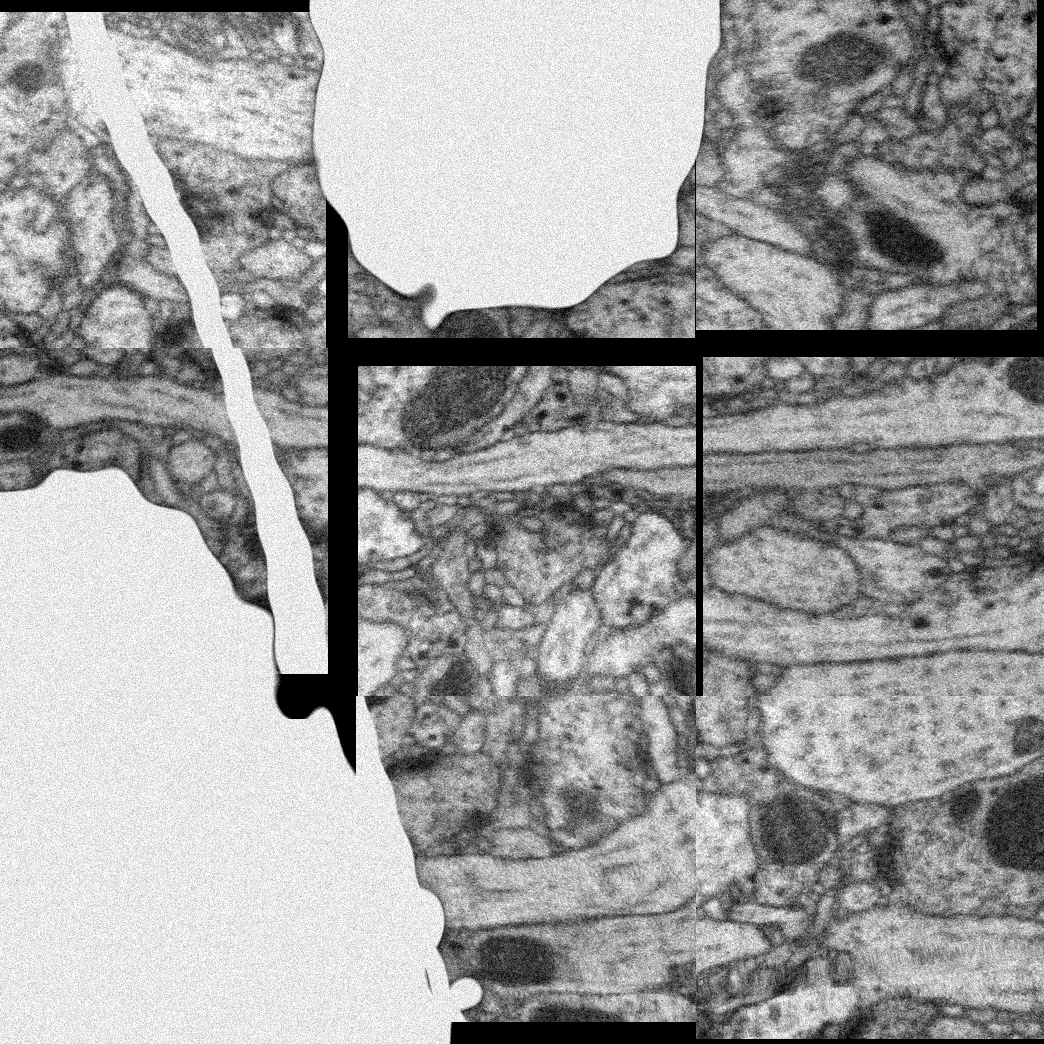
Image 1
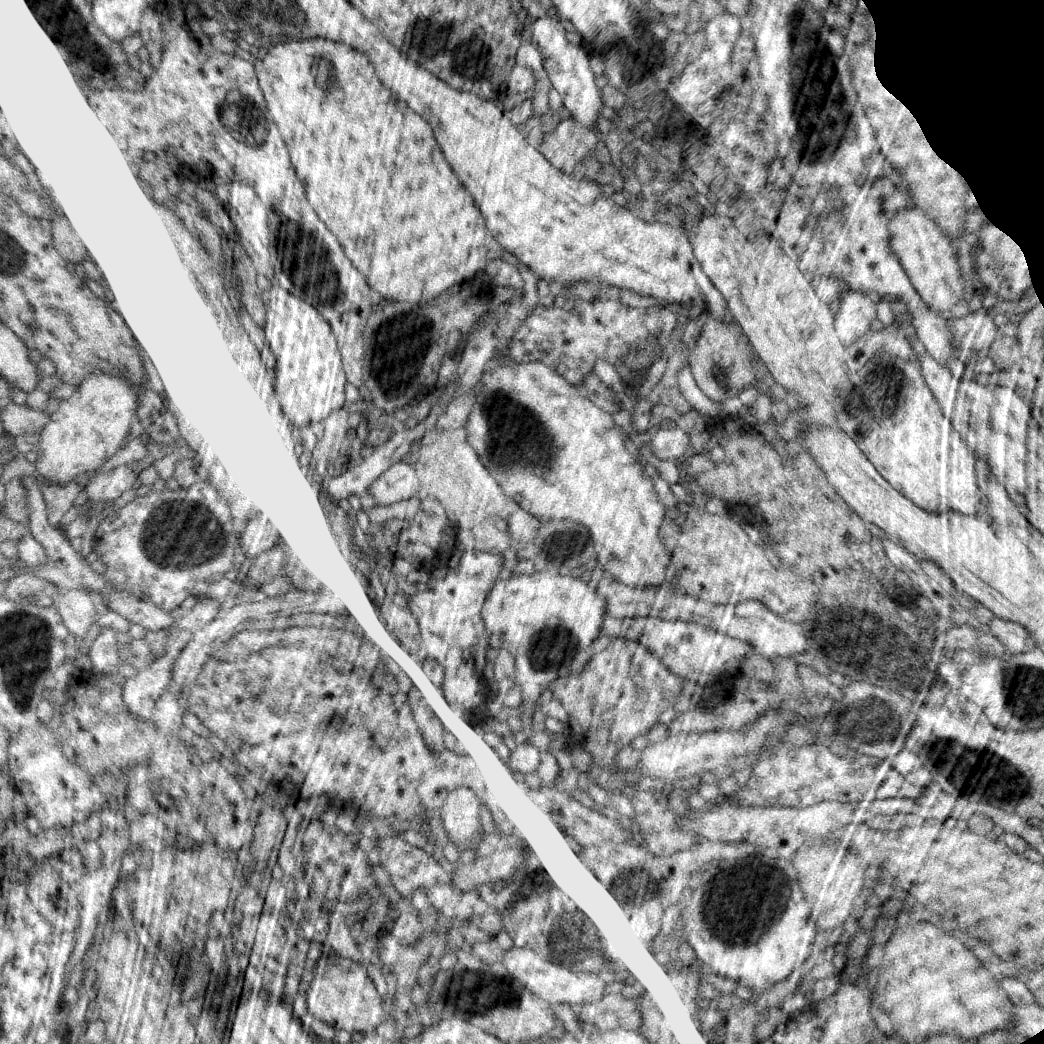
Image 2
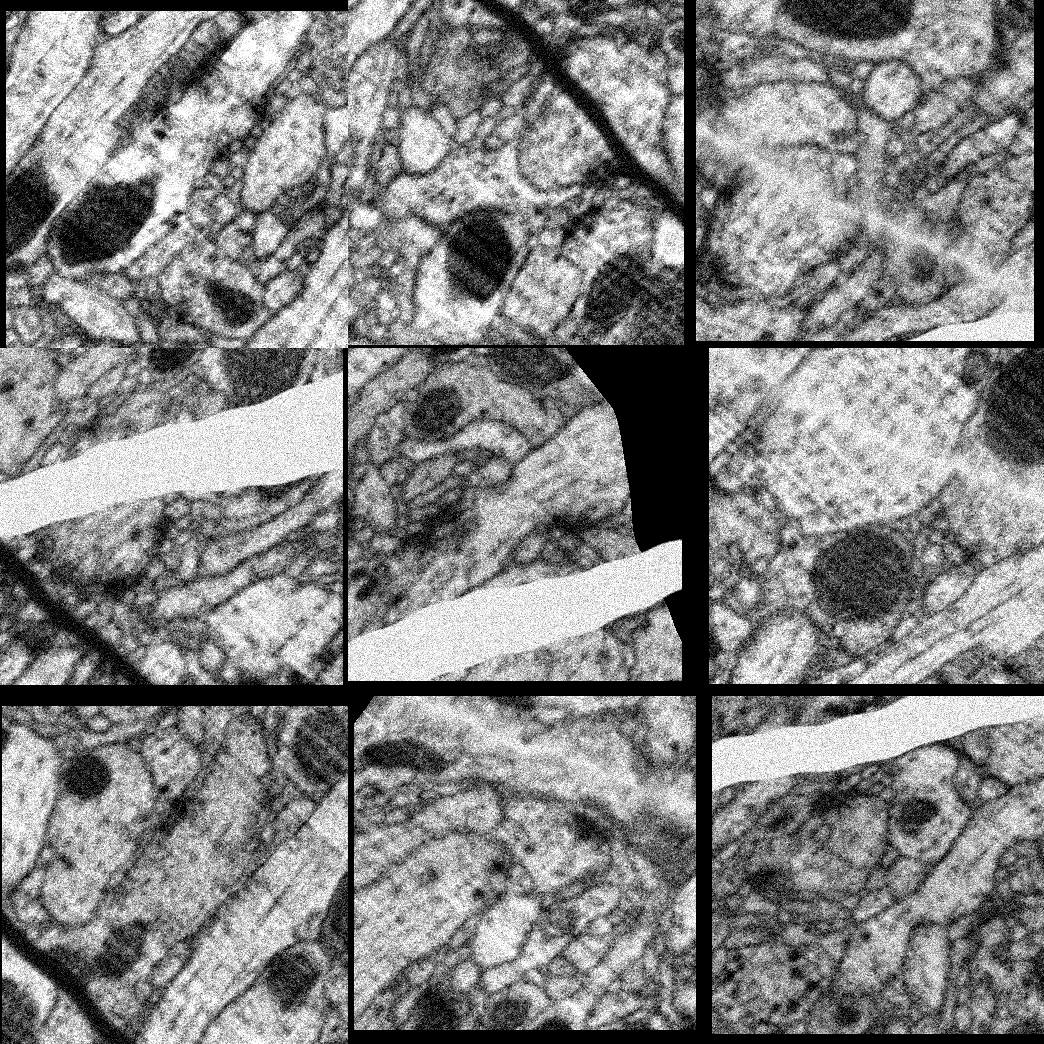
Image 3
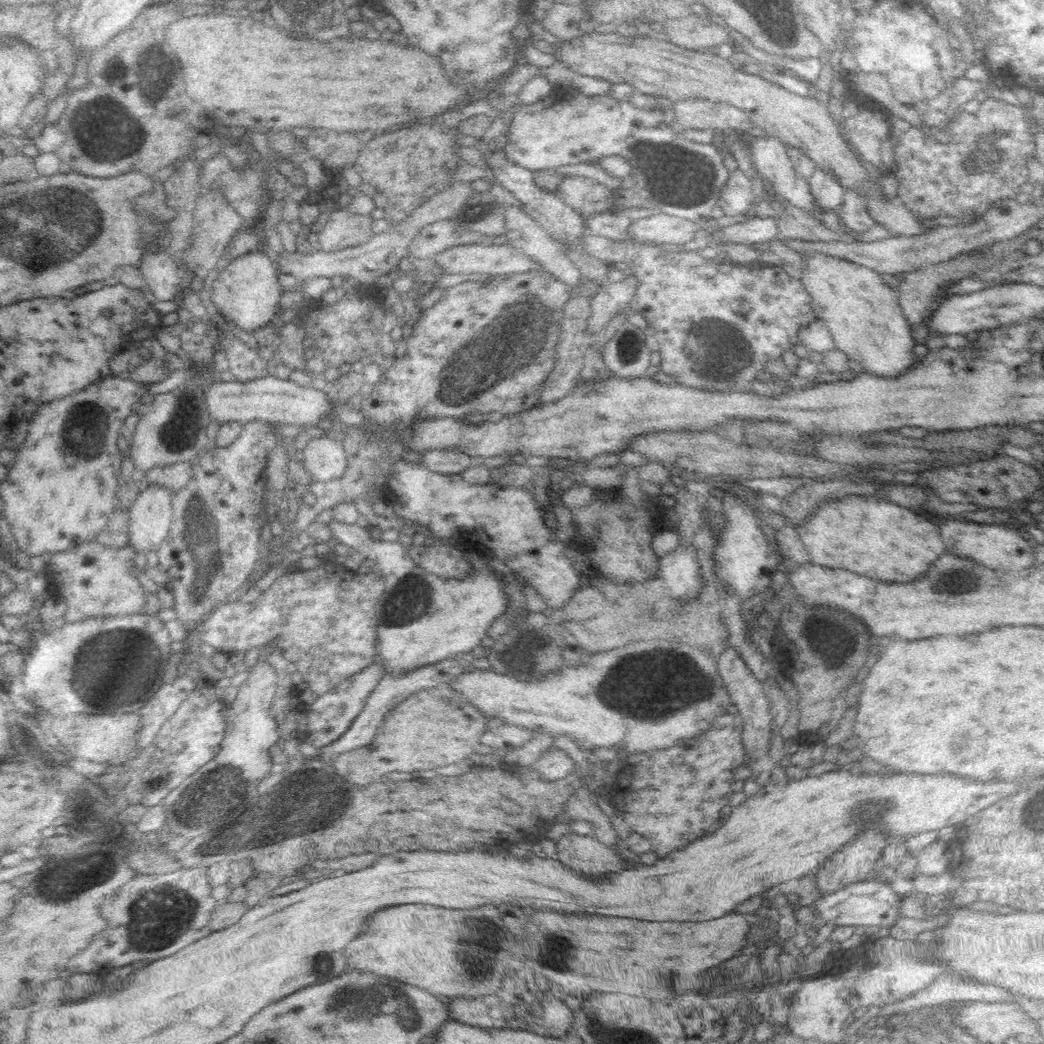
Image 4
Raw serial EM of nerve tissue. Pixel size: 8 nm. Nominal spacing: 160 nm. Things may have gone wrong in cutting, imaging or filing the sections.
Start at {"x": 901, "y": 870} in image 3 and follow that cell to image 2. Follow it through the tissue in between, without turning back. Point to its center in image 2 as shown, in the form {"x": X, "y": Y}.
{"x": 398, "y": 482}

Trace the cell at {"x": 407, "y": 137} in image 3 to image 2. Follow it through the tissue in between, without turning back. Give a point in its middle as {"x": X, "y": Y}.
{"x": 544, "y": 979}

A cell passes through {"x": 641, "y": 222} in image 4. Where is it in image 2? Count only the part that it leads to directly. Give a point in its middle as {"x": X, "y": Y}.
{"x": 79, "y": 613}

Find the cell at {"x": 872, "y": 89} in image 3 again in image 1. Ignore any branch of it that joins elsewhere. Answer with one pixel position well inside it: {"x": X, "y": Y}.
{"x": 917, "y": 305}

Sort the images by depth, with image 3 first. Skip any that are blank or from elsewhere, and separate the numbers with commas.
3, 1, 4, 2

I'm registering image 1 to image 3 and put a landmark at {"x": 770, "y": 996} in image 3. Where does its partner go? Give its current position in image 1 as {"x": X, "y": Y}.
{"x": 412, "y": 633}

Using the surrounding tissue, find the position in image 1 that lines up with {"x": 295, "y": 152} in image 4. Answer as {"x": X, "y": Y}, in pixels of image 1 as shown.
{"x": 197, "y": 171}

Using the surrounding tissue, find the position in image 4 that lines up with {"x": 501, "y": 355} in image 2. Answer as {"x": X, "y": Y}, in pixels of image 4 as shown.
{"x": 752, "y": 719}

